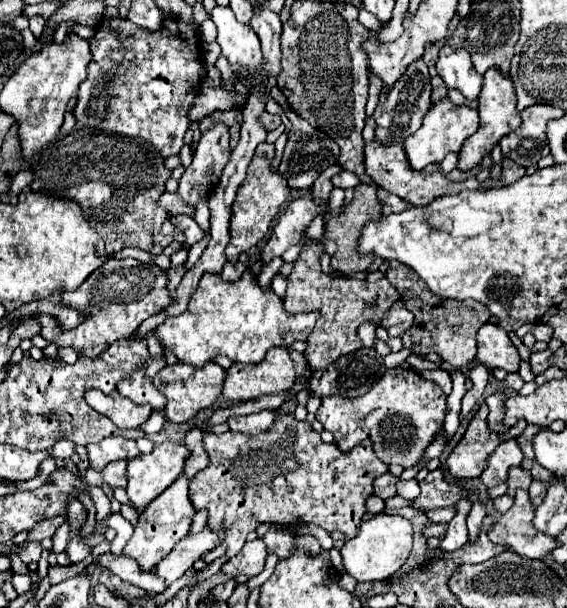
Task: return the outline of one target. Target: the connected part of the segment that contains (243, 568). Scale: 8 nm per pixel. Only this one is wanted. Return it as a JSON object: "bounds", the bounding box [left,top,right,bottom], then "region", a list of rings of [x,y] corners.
{"bounds":[221,539,267,577],"region":[[[255,539],[251,543],[245,543],[245,547],[241,549],[239,555],[235,555],[233,559],[229,559],[223,567],[221,573],[229,575],[229,577],[255,577],[263,571],[265,565],[265,557],[267,557],[267,547],[261,539]]]}

